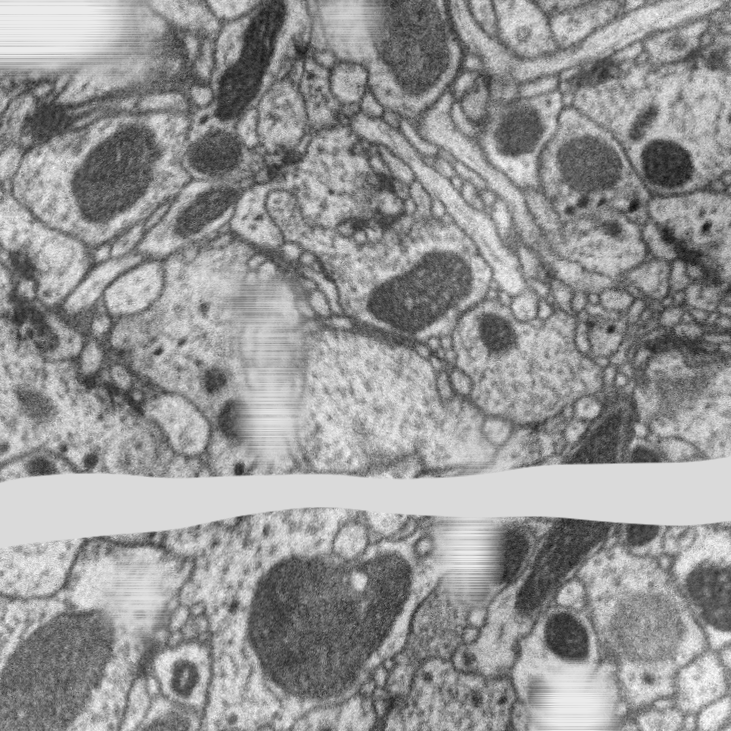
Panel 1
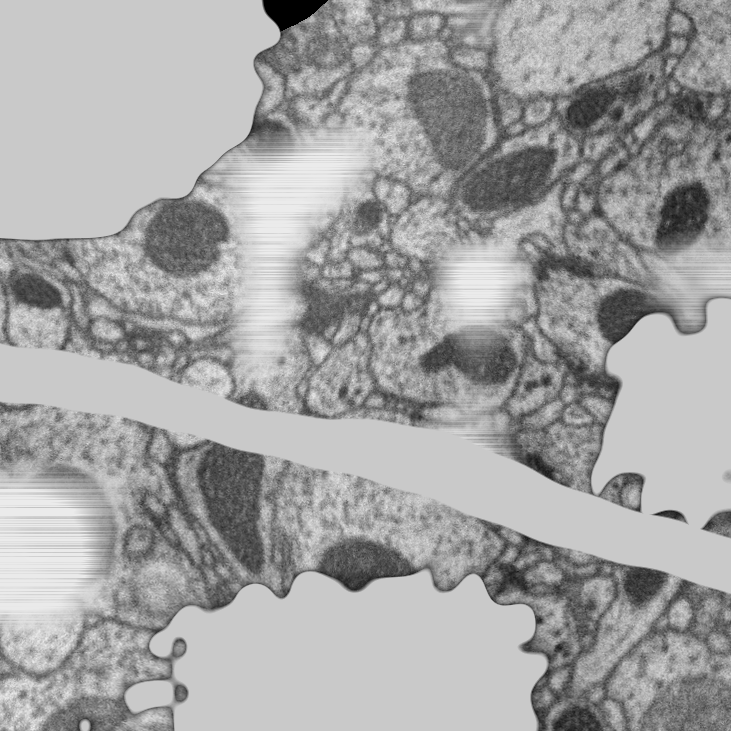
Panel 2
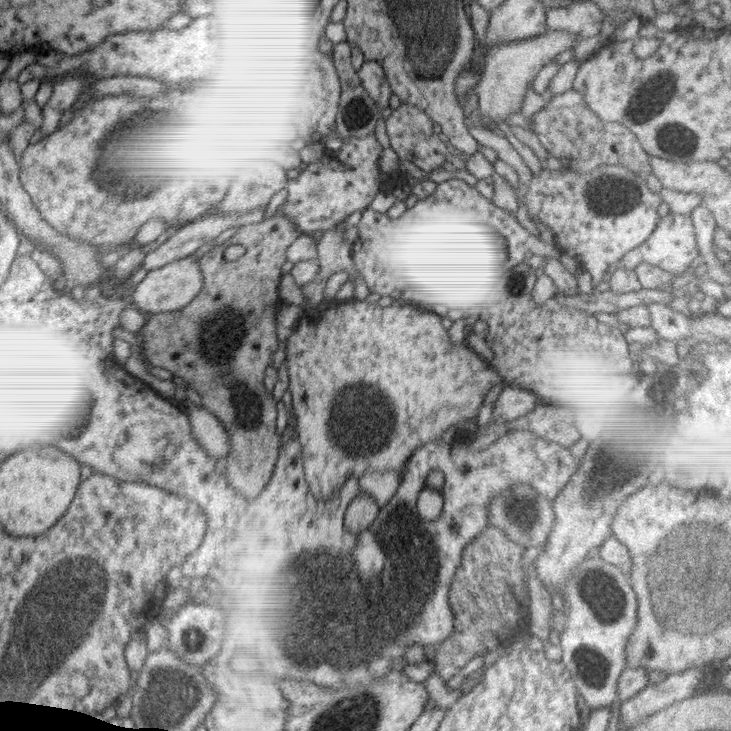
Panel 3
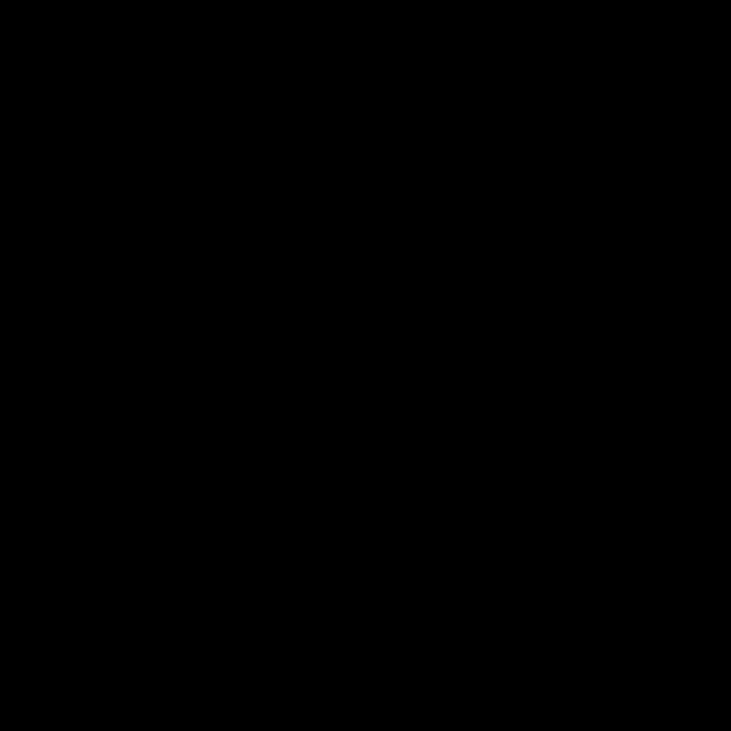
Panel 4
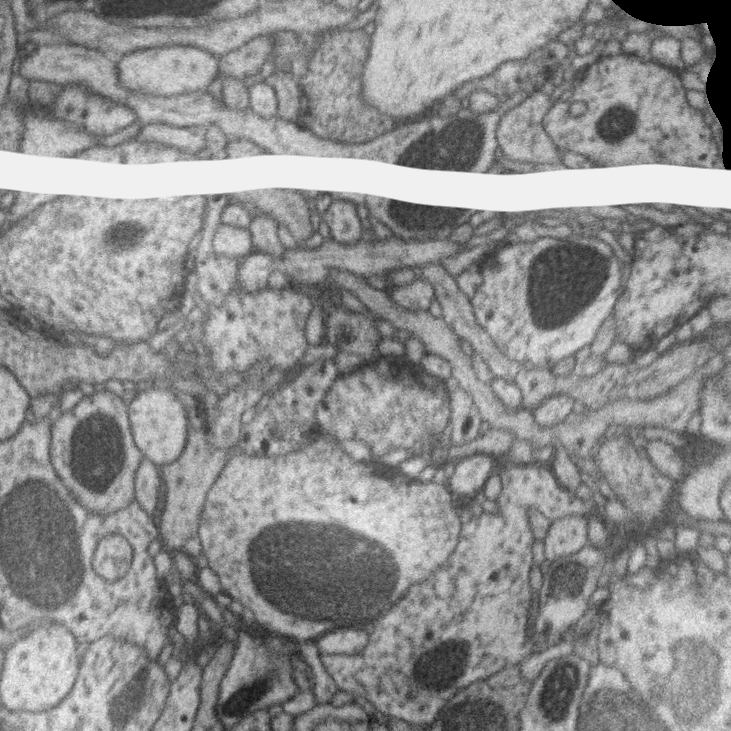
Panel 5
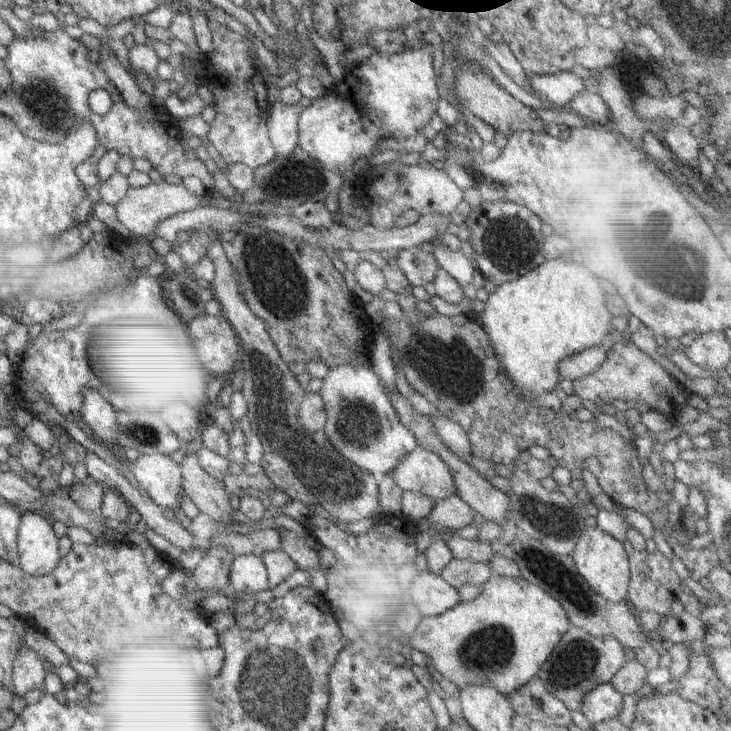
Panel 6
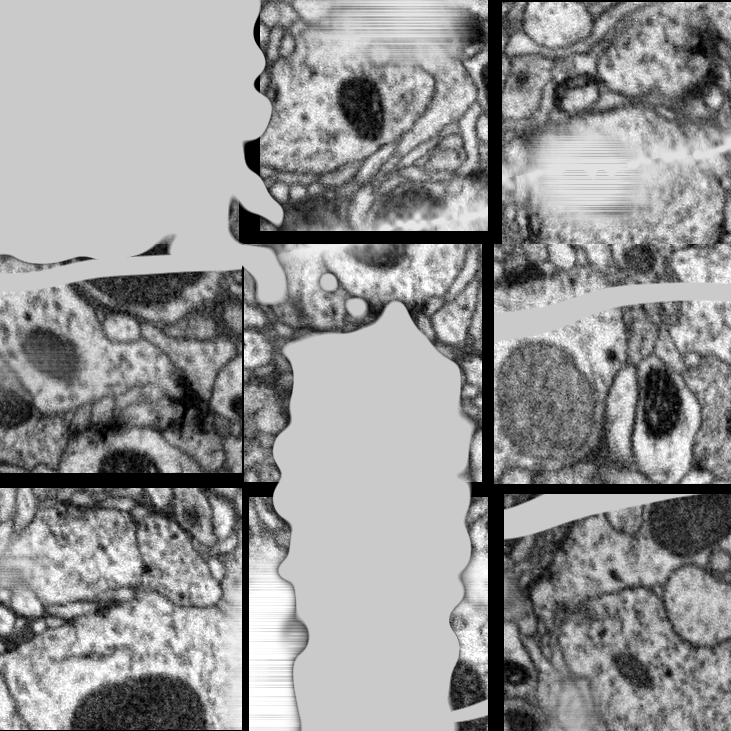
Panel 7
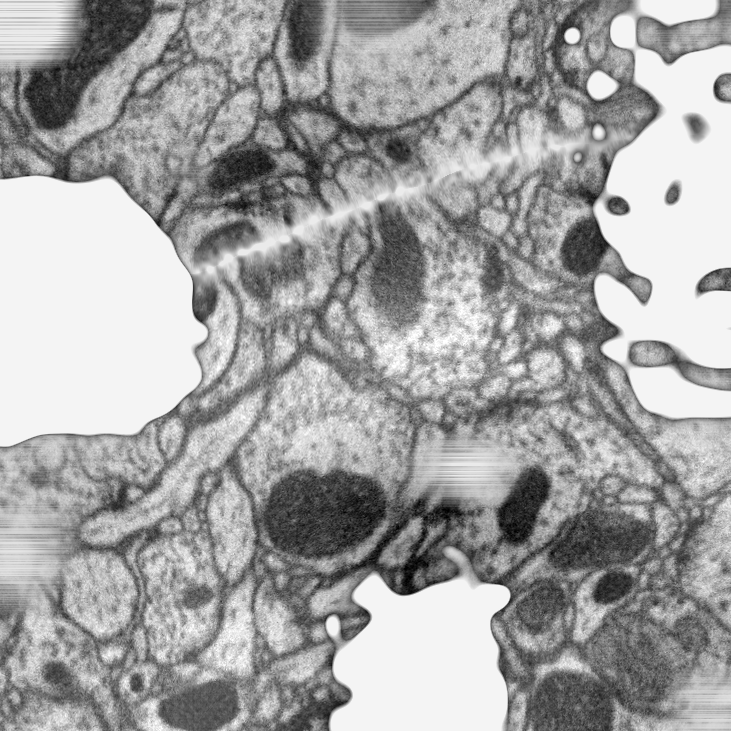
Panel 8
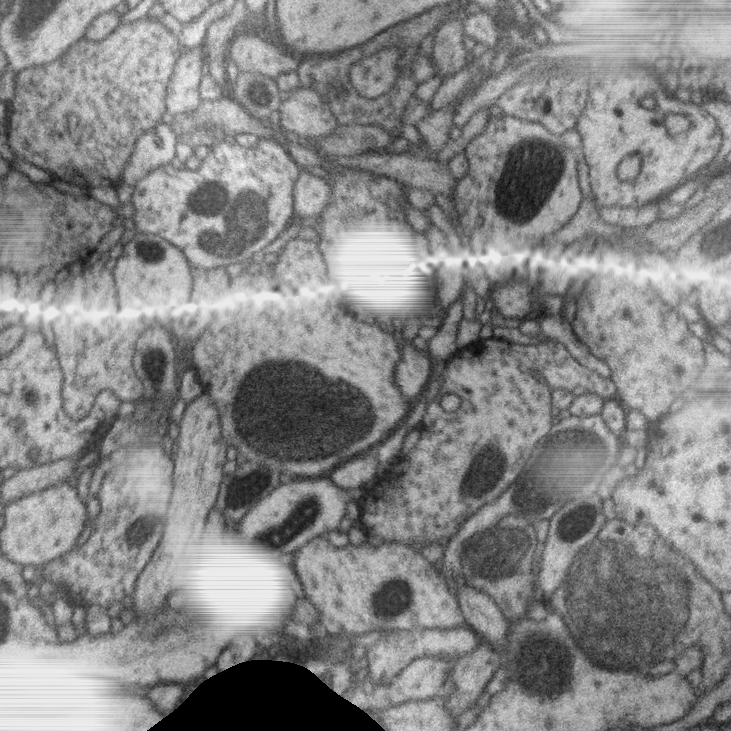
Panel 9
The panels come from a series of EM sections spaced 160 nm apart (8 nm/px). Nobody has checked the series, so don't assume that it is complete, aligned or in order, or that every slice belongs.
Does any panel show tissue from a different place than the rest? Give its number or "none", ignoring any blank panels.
6

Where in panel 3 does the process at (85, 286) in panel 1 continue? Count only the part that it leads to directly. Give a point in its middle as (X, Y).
(193, 235)

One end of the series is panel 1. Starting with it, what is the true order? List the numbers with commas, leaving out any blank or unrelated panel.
1, 3, 2, 7, 5, 9, 8

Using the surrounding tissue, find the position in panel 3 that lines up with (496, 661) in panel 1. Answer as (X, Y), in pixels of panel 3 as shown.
(553, 644)

